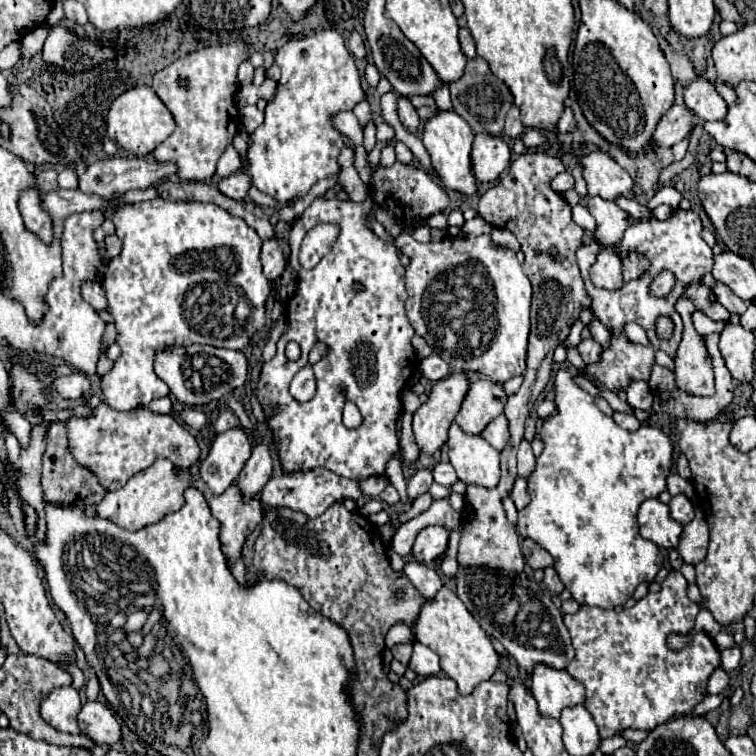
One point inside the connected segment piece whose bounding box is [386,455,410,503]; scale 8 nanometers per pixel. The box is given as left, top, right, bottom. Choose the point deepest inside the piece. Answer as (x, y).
(394, 470)

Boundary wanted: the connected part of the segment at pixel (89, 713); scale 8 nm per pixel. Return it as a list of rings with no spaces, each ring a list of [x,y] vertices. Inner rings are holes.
[[[88,701],[82,705],[78,715],[78,723],[82,731],[92,737],[98,745],[114,745],[120,741],[120,721],[110,705],[100,701]]]

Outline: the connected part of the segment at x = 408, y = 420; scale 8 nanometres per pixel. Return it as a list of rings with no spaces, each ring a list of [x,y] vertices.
[[[404,413],[402,417],[402,433],[400,433],[400,447],[404,455],[404,463],[414,463],[420,455],[416,439],[412,437],[412,413]]]

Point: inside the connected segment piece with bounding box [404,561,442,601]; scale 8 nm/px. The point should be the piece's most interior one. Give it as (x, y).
(427, 582)

